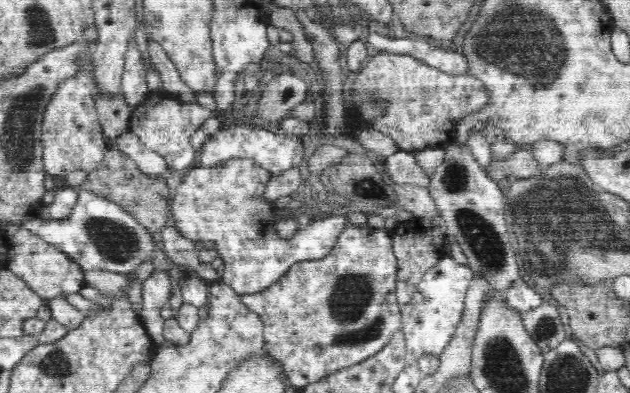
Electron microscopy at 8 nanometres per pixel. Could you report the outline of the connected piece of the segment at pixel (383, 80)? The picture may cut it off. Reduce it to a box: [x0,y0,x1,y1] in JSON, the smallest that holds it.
[352,52,488,154]

